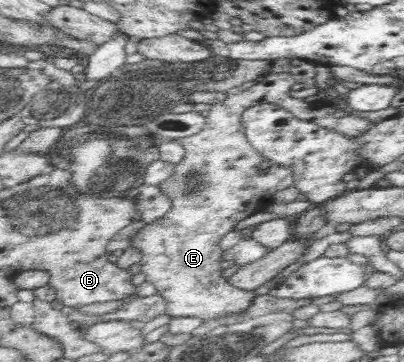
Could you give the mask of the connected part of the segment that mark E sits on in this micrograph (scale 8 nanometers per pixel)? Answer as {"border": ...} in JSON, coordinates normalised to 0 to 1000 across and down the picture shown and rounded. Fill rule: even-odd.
{"border":[[[661,199],[646,215],[651,221],[636,221],[611,249],[577,254],[550,279],[530,279],[493,370],[433,384],[455,409],[453,442],[391,514],[423,552],[423,580],[394,610],[324,630],[324,652],[314,652],[314,685],[334,685],[351,699],[351,718],[342,727],[349,754],[364,762],[364,779],[384,787],[389,812],[408,826],[408,867],[426,878],[483,876],[515,887],[597,873],[634,820],[626,804],[579,796],[552,768],[554,746],[537,704],[542,674],[597,608],[666,572],[681,530],[715,519],[728,497],[725,467],[696,459],[691,475],[686,453],[661,448],[626,414],[626,401],[601,370],[609,359],[597,348],[597,315],[606,304],[636,287],[686,285],[740,331],[775,334],[864,381],[889,376],[918,348],[913,331],[856,312],[829,290],[807,296],[795,282],[780,287],[782,273],[752,279],[715,268],[720,238],[733,227],[715,199]],[[651,453],[661,459],[651,464]],[[532,459],[547,459],[547,470],[537,475]]]}

